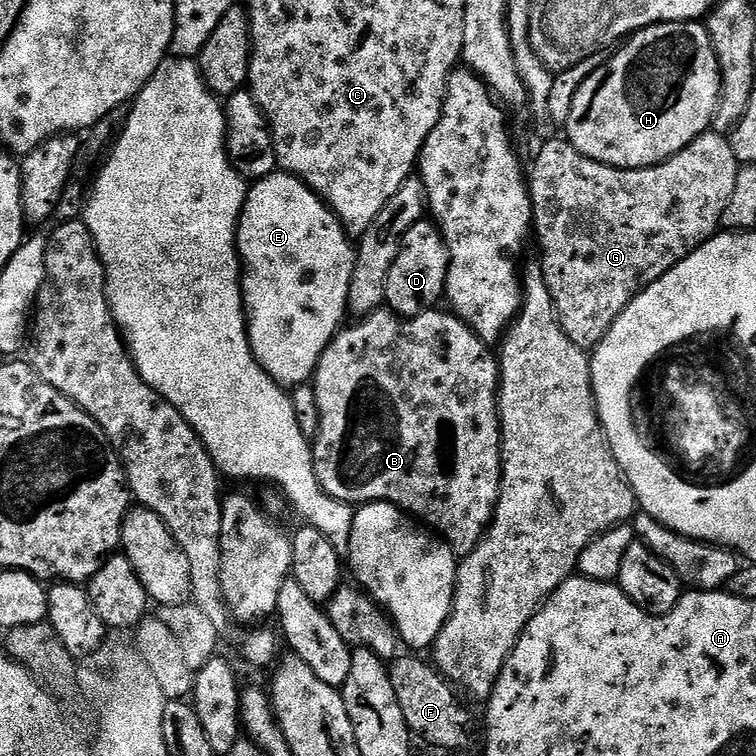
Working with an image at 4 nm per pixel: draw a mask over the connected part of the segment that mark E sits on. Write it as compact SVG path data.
M279 170L270 173L266 178L255 181L248 189L248 196L244 199L244 209L240 212L240 220L236 223L236 251L242 265L243 280L242 291L244 294L244 314L248 321L248 345L252 348L252 355L256 361L264 367L266 374L274 378L274 382L285 390L293 390L302 384L307 384L316 375L316 367L330 342L336 337L342 325L344 316L349 315L348 295L350 294L350 278L354 274L354 262L356 261L356 248L340 219L333 214L331 208L320 199L319 194L306 182L302 182L297 176L289 172Z

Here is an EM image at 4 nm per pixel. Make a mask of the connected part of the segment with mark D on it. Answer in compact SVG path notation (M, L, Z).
M431 219L419 220L414 226L410 226L410 231L402 242L402 250L398 250L394 266L390 266L390 274L386 278L384 303L398 316L420 316L423 312L433 311L439 305L436 303L445 299L447 286L448 247L444 235Z

